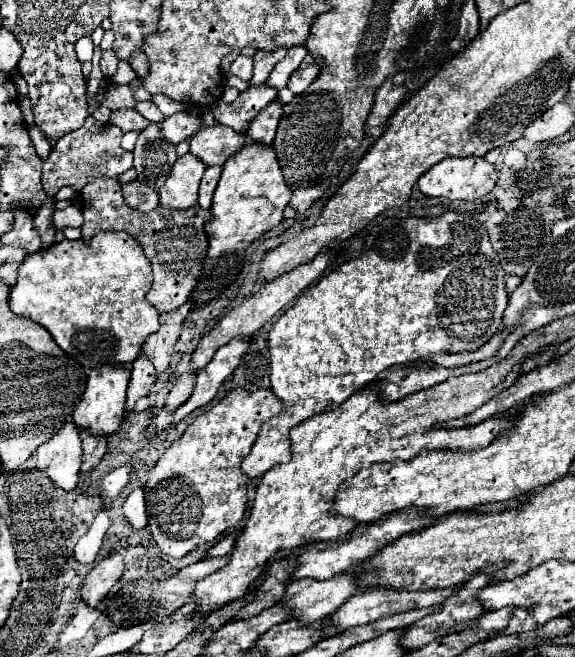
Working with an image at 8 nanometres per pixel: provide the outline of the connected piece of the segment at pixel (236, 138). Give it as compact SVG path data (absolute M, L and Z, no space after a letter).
M213 124L209 128L201 128L195 136L191 136L189 144L189 152L203 160L207 166L223 166L229 156L247 144L247 140L243 134L235 132L229 126Z

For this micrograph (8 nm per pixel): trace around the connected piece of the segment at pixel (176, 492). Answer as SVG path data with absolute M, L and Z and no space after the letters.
M243 388L231 390L221 402L217 402L211 410L197 416L185 430L185 434L173 442L165 454L151 470L149 480L145 482L145 504L149 512L149 528L163 550L163 554L181 558L187 552L195 550L201 542L213 542L227 528L233 528L241 522L247 508L247 476L241 472L241 460L249 454L259 428L269 416L275 416L283 410L281 400L271 390L247 392Z

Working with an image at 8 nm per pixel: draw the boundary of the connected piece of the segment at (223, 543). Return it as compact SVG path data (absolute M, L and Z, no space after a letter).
M223 536L217 544L213 544L207 552L205 552L205 558L213 558L213 556L227 556L229 552L231 552L231 548L233 548L233 544L235 544L235 536Z

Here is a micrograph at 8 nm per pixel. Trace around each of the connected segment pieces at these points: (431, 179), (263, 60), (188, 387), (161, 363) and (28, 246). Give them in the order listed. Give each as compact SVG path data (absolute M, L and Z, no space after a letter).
M445 158L433 168L429 168L417 182L419 190L427 196L443 196L451 200L477 200L491 192L491 188L497 182L497 170L493 164L489 164L485 158Z
M277 48L273 52L265 52L265 50L257 50L255 56L253 56L253 76L251 80L247 82L249 86L257 86L257 84L263 84L267 80L267 76L271 74L271 70L275 68L277 62L281 62L285 58L287 50L285 48Z
M191 370L179 374L179 376L173 380L173 388L169 390L169 394L167 394L167 398L165 398L163 410L167 410L167 412L177 410L177 408L189 398L189 394L193 392L193 386L195 386L195 374L193 374Z
M171 310L167 314L161 314L161 328L153 332L143 344L143 352L151 358L157 374L167 370L169 366L173 346L181 336L183 320L185 320L183 310Z
M15 208L15 224L9 232L5 232L5 236L1 236L1 240L5 244L17 244L25 250L25 254L33 254L41 250L41 238L39 238L39 230L33 224L33 212L29 212L29 208Z

